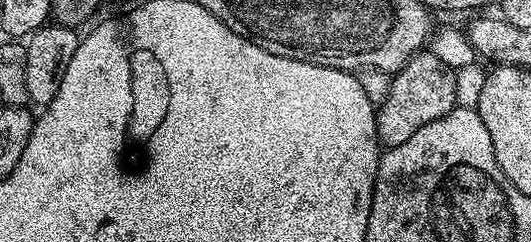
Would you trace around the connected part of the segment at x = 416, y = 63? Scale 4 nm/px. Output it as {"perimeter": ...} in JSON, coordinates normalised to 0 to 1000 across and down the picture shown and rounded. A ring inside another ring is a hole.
{"perimeter":[[[810,207],[791,211],[755,289],[736,310],[731,401],[710,442],[706,517],[716,595],[733,612],[755,599],[755,583],[770,583],[770,566],[778,566],[793,517],[808,517],[808,500],[838,483],[838,467],[859,434],[855,289],[812,223]]]}

